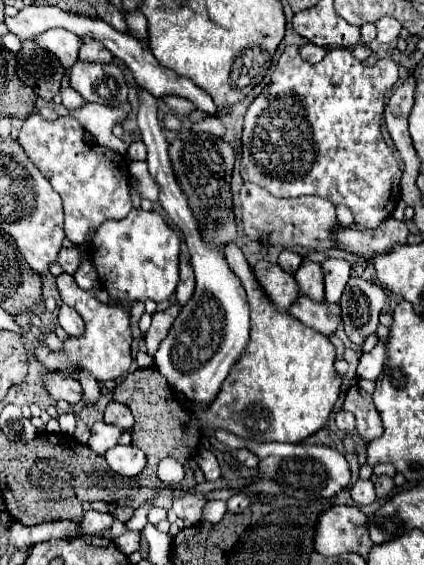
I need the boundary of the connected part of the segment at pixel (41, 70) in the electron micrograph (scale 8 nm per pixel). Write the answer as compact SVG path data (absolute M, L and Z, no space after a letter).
M24 41L24 49L18 53L18 75L20 79L34 89L38 97L44 101L52 101L52 97L60 91L60 81L66 75L66 69L50 51L38 47L36 43Z

